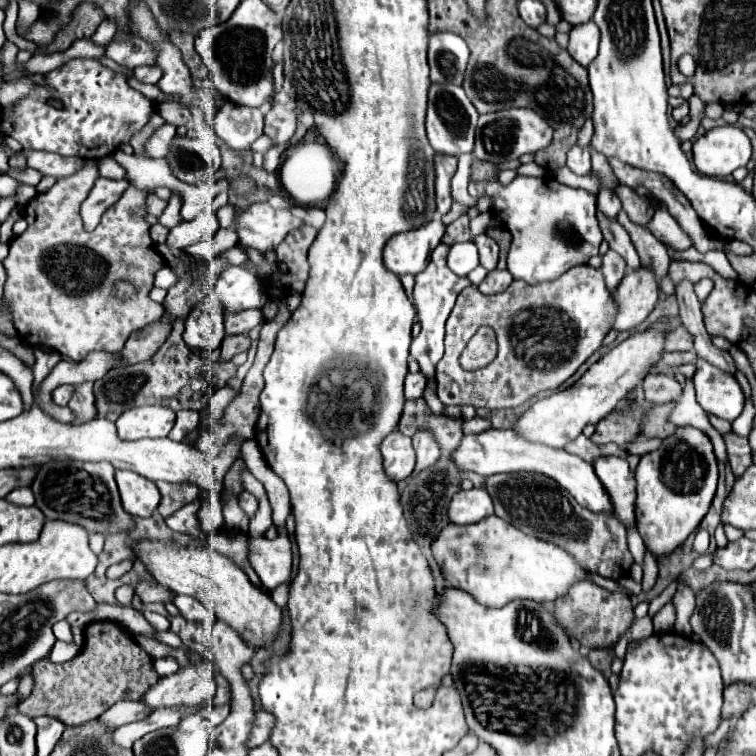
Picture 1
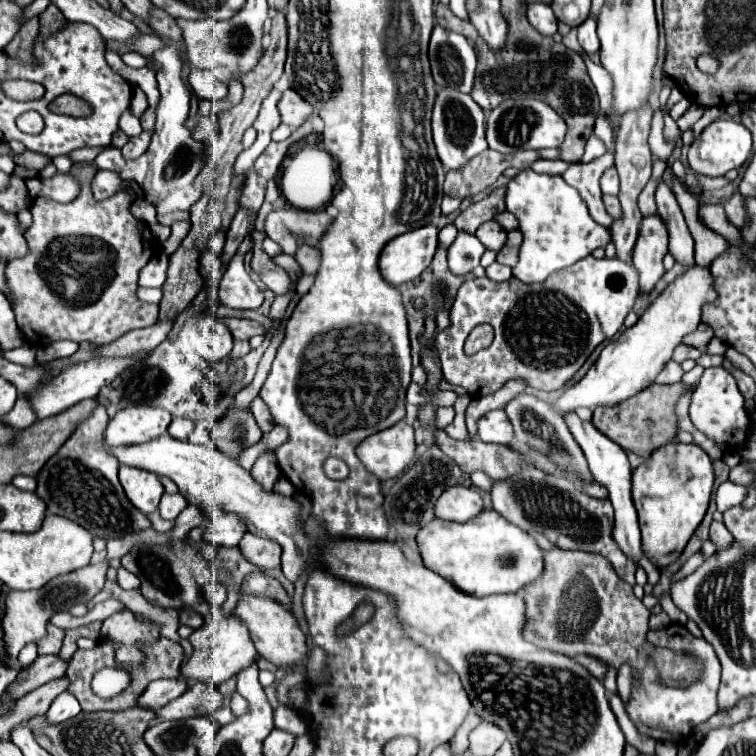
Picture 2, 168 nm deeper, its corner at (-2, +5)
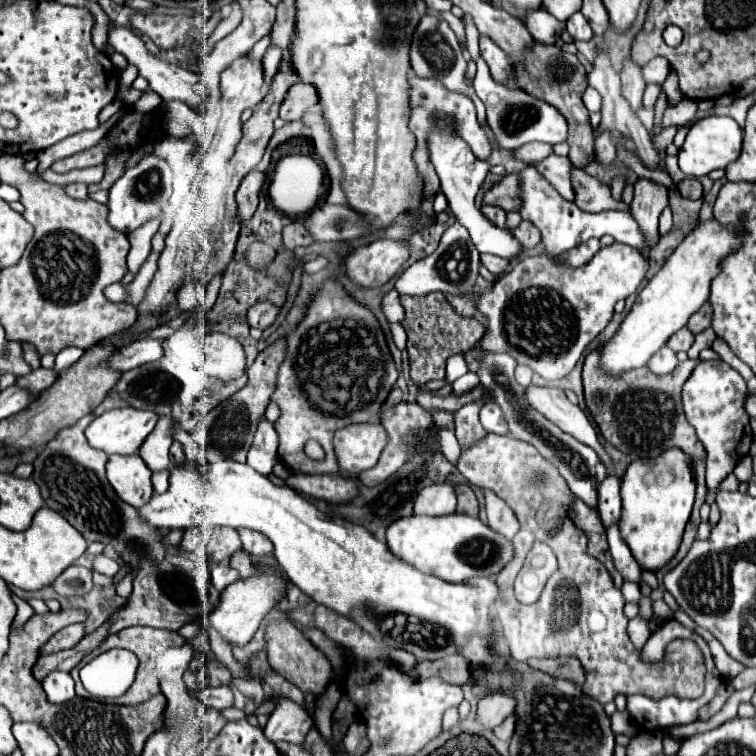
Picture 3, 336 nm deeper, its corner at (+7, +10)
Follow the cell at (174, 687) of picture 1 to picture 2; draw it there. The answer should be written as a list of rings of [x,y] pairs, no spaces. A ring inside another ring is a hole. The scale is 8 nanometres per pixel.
[[[228,615],[224,619],[232,619],[230,625],[232,629],[222,629],[216,633],[216,649],[210,649],[210,653],[202,653],[202,651],[194,651],[194,655],[188,659],[188,663],[182,665],[180,671],[180,679],[184,679],[186,683],[190,681],[206,681],[206,683],[214,683],[220,685],[224,681],[228,681],[230,677],[234,677],[238,671],[242,671],[244,667],[248,667],[248,663],[254,663],[258,651],[252,643],[252,637],[248,635],[248,627],[244,627],[242,619],[236,619],[236,615]]]

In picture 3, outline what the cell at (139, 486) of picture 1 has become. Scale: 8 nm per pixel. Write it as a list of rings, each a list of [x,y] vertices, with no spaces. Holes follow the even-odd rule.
[[[139,454],[133,456],[109,456],[107,462],[107,478],[117,496],[131,504],[133,508],[141,508],[149,502],[153,494],[151,486],[151,470],[147,464],[139,458]]]

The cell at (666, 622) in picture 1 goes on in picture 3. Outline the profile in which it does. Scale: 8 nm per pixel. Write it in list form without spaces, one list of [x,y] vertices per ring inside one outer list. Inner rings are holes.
[[[635,616],[635,618],[629,620],[629,638],[639,650],[645,646],[649,636],[651,636],[651,630],[649,630],[649,620],[647,618]]]

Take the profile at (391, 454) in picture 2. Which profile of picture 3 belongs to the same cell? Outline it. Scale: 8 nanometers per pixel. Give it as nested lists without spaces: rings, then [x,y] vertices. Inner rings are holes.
[[[379,422],[351,424],[335,432],[335,454],[343,472],[355,476],[379,462],[389,436]]]

